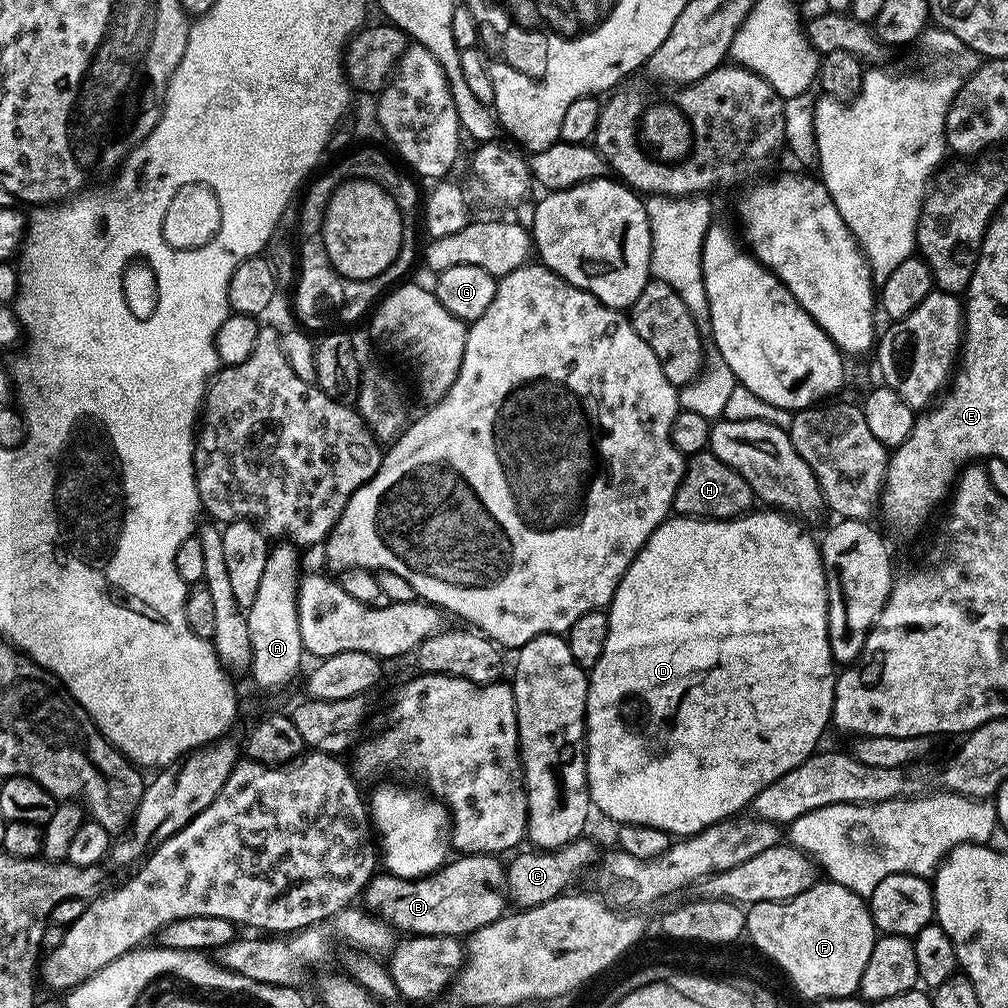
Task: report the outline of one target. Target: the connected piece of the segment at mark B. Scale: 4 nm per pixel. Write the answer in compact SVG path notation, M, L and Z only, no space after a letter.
M460 854L449 859L448 863L443 864L432 875L419 876L416 880L398 878L391 874L377 874L364 887L362 904L373 916L378 916L386 923L391 924L393 929L400 934L464 938L505 915L510 904L506 864L496 854Z

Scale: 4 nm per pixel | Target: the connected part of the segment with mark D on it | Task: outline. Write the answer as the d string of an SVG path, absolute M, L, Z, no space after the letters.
M753 510L744 516L736 516L732 520L701 520L694 516L673 515L664 520L650 534L650 538L642 546L640 553L630 562L624 577L618 582L618 586L612 595L612 602L606 609L608 618L608 633L606 634L606 646L602 646L602 658L590 669L588 677L588 714L586 717L586 751L588 754L588 794L591 803L604 816L616 820L617 825L641 824L642 826L654 826L658 830L667 832L669 837L683 838L693 836L710 826L721 823L729 818L735 817L751 805L752 799L770 782L782 778L782 774L790 774L794 766L806 762L806 758L813 755L821 747L820 739L824 731L832 724L832 704L836 701L836 678L838 675L837 665L832 659L830 642L828 641L828 583L820 557L820 545L817 537L812 537L803 528L801 521L791 514L785 514L779 510Z

